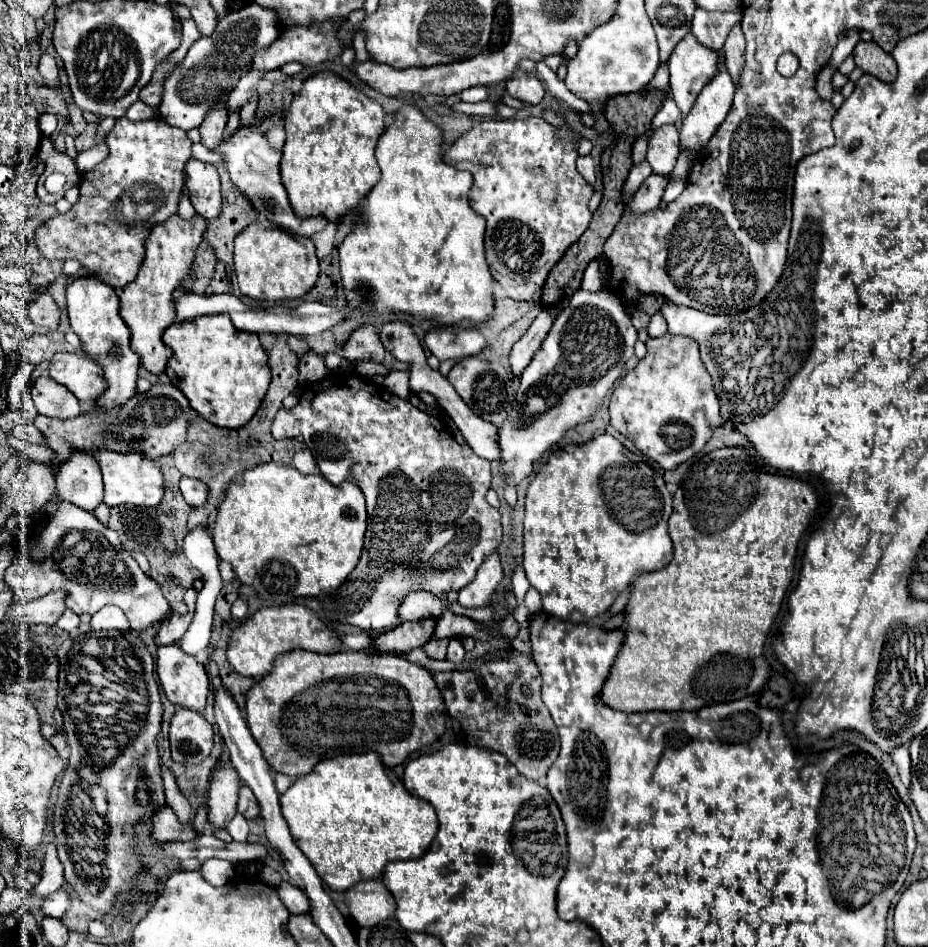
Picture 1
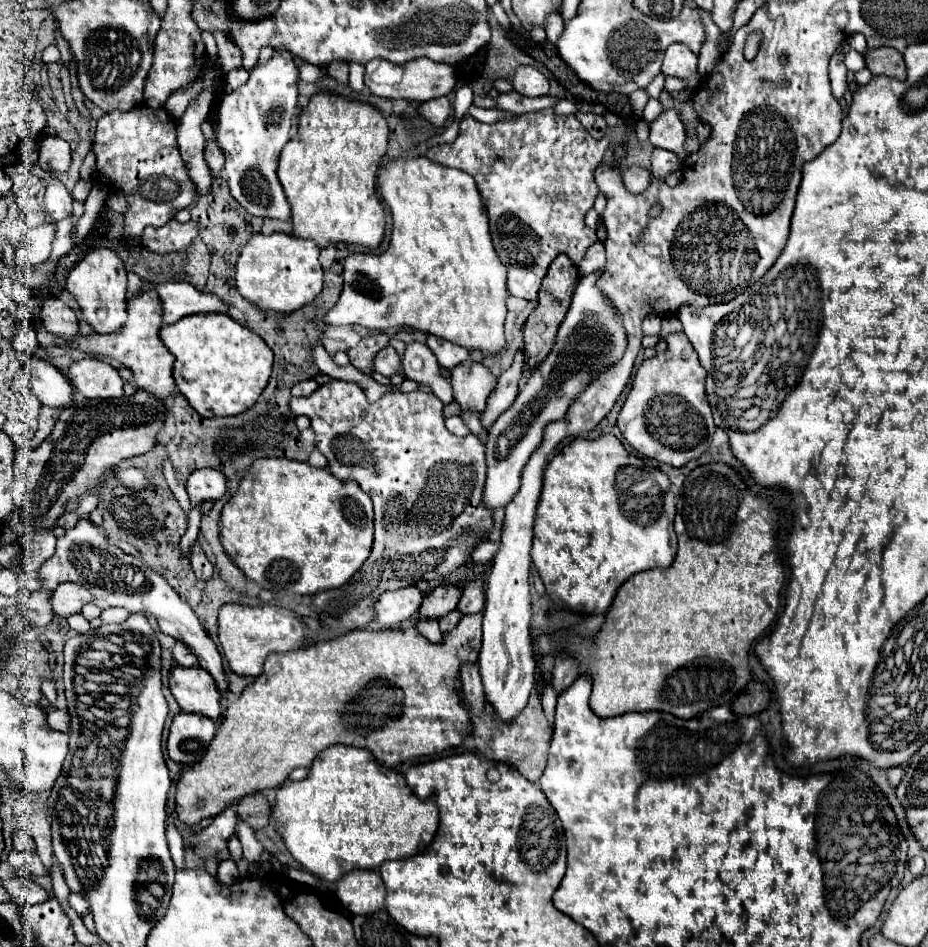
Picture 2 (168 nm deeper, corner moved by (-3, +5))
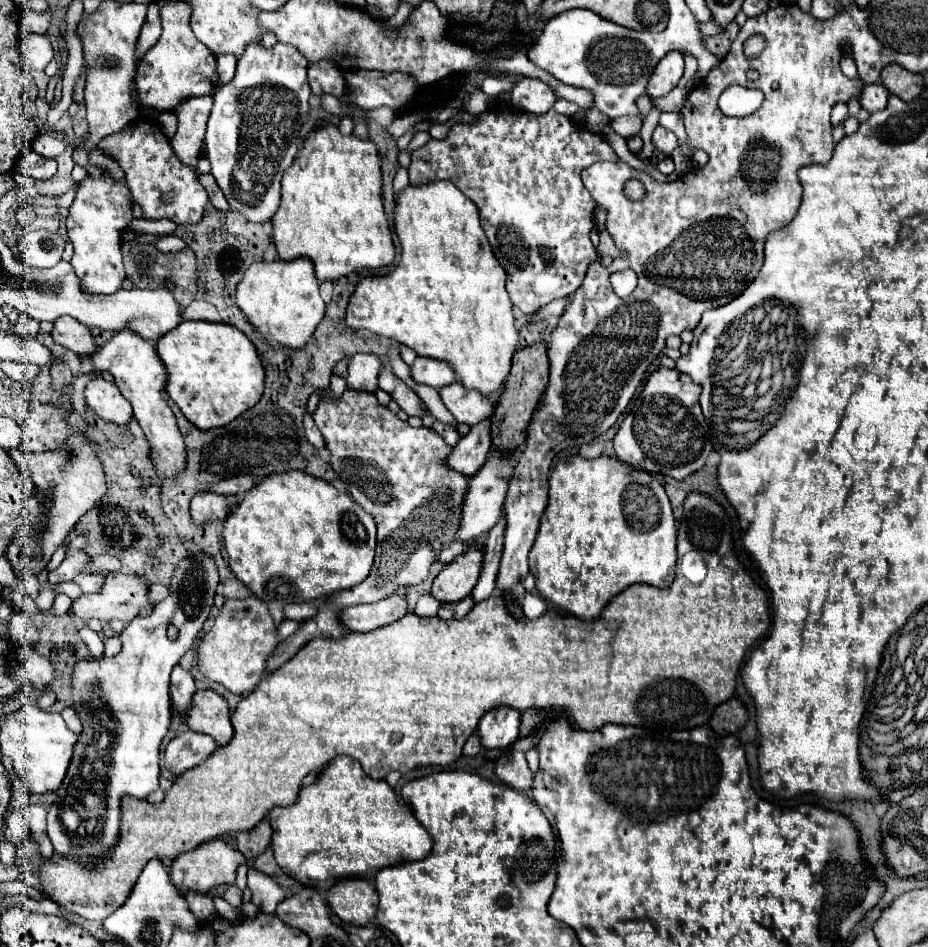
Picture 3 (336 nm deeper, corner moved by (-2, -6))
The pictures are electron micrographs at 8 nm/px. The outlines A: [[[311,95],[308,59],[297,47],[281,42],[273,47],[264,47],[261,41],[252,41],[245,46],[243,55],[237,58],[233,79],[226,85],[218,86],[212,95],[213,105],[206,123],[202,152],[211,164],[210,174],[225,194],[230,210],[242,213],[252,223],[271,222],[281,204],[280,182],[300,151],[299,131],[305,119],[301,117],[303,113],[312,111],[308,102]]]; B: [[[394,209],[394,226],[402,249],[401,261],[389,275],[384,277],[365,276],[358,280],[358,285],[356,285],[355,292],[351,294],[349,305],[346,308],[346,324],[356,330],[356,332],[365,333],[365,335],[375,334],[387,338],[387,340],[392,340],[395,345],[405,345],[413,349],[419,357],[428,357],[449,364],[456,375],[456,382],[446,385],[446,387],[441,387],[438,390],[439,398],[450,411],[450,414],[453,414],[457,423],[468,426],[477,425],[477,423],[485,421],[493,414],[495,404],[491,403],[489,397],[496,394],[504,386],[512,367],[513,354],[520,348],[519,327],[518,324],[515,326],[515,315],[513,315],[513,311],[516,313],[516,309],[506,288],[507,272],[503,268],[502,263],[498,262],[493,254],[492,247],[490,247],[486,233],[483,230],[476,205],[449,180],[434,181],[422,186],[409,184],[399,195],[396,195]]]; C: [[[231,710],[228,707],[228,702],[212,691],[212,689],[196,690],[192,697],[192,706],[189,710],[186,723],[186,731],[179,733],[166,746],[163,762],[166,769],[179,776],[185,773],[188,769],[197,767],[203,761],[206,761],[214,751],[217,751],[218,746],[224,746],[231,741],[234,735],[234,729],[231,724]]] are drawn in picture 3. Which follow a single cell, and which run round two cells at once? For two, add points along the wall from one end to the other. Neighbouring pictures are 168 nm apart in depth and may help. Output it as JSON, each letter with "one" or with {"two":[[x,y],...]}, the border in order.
{"A":"one","B":{"two":[[456,382],[460,382],[467,388],[478,390],[488,398]]},"C":{"two":[[187,729],[208,734],[217,746]]}}

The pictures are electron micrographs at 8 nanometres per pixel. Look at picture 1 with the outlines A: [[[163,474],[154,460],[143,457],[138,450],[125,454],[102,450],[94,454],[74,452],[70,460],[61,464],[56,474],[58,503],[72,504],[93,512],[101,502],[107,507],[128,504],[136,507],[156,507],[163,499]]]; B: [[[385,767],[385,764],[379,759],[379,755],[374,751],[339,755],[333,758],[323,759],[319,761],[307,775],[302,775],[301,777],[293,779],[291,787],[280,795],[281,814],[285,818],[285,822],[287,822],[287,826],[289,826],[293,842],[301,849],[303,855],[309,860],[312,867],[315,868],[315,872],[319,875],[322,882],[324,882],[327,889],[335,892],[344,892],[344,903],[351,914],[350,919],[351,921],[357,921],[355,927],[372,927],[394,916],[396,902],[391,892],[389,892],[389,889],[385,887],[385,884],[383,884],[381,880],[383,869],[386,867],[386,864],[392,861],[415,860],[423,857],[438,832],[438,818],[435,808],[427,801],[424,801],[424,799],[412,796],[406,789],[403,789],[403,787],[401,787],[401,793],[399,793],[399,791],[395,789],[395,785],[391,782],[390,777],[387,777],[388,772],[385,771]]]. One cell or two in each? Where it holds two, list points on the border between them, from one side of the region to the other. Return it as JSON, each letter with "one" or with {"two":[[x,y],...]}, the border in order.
{"A":{"two":[[94,454],[93,458],[99,466],[103,484],[103,501]]},"B":{"two":[[380,878],[360,880],[344,892]]}}

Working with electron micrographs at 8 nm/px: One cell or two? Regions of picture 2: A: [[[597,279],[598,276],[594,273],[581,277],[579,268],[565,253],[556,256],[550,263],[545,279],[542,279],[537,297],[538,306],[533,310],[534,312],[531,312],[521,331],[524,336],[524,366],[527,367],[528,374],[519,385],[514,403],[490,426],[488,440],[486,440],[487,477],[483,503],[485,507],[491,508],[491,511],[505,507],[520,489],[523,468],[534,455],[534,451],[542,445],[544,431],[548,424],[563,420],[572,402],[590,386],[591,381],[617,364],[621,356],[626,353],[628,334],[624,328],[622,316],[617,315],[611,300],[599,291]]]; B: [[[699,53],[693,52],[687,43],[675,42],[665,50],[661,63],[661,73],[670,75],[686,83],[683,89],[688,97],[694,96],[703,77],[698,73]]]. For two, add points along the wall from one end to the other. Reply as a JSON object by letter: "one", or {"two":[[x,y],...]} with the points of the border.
{"A":{"two":[[581,277],[572,292],[570,305],[557,327],[548,354],[528,370]]},"B":"one"}

